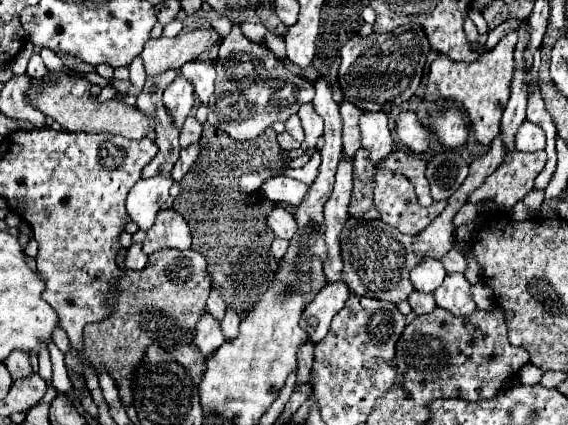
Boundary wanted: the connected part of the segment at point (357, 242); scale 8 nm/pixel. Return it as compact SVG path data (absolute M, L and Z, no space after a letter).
M501 134L491 144L491 150L473 160L469 168L469 176L463 182L463 186L449 198L449 206L443 210L439 218L435 218L429 228L425 228L417 236L407 236L395 230L393 226L387 226L383 220L363 220L363 218L347 218L347 226L343 226L343 238L341 250L343 250L343 282L349 286L351 292L359 296L369 296L369 298L379 298L387 302L401 302L407 300L409 294L415 290L409 280L409 272L423 260L423 258L437 258L441 260L443 254L447 254L453 248L453 216L459 212L459 208L467 202L467 196L477 190L485 178L503 162L507 150L503 146Z

